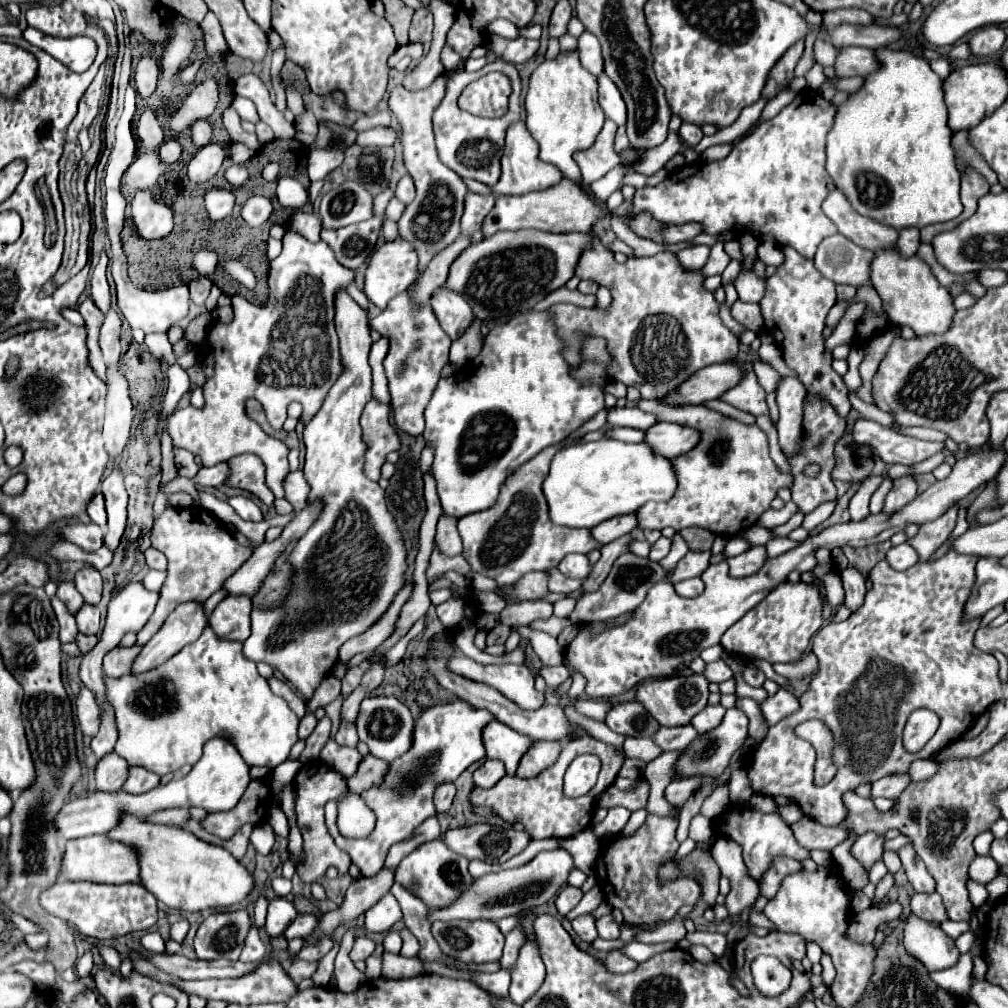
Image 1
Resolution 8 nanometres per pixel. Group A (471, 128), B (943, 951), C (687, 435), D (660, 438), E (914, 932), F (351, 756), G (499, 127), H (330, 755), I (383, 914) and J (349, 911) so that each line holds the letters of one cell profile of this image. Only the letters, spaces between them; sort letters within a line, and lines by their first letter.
A G
B E
C D
F H
I
J

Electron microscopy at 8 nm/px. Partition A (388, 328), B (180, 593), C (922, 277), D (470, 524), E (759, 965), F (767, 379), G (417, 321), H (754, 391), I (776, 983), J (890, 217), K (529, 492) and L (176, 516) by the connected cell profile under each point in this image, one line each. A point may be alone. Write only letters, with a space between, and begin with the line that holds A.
A G
B L
C
D K
E I
F
H
J

